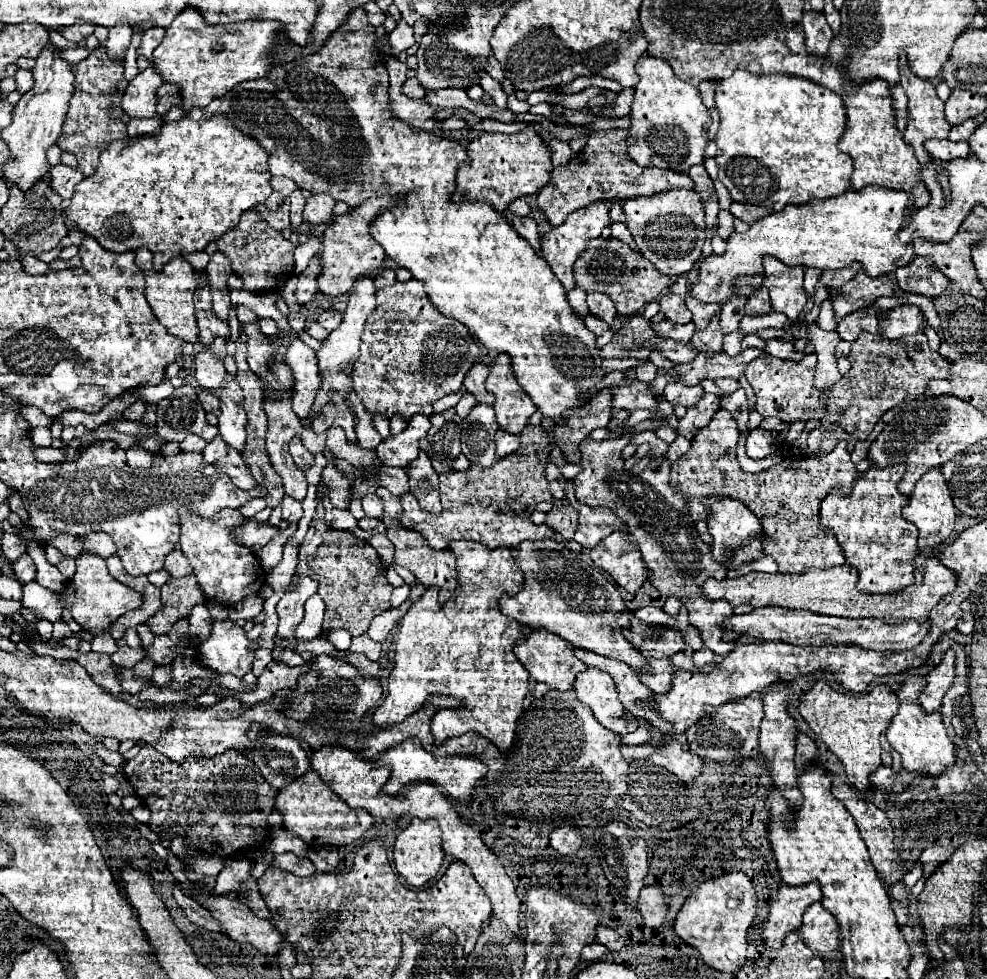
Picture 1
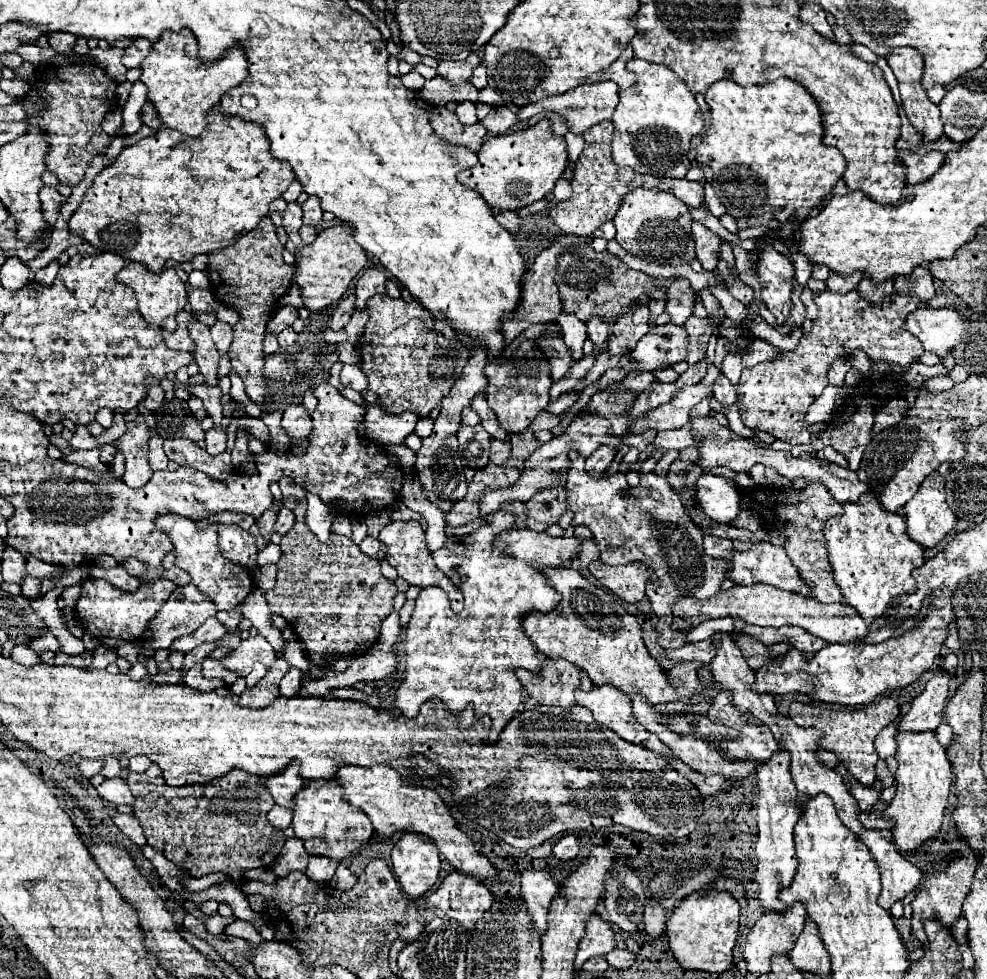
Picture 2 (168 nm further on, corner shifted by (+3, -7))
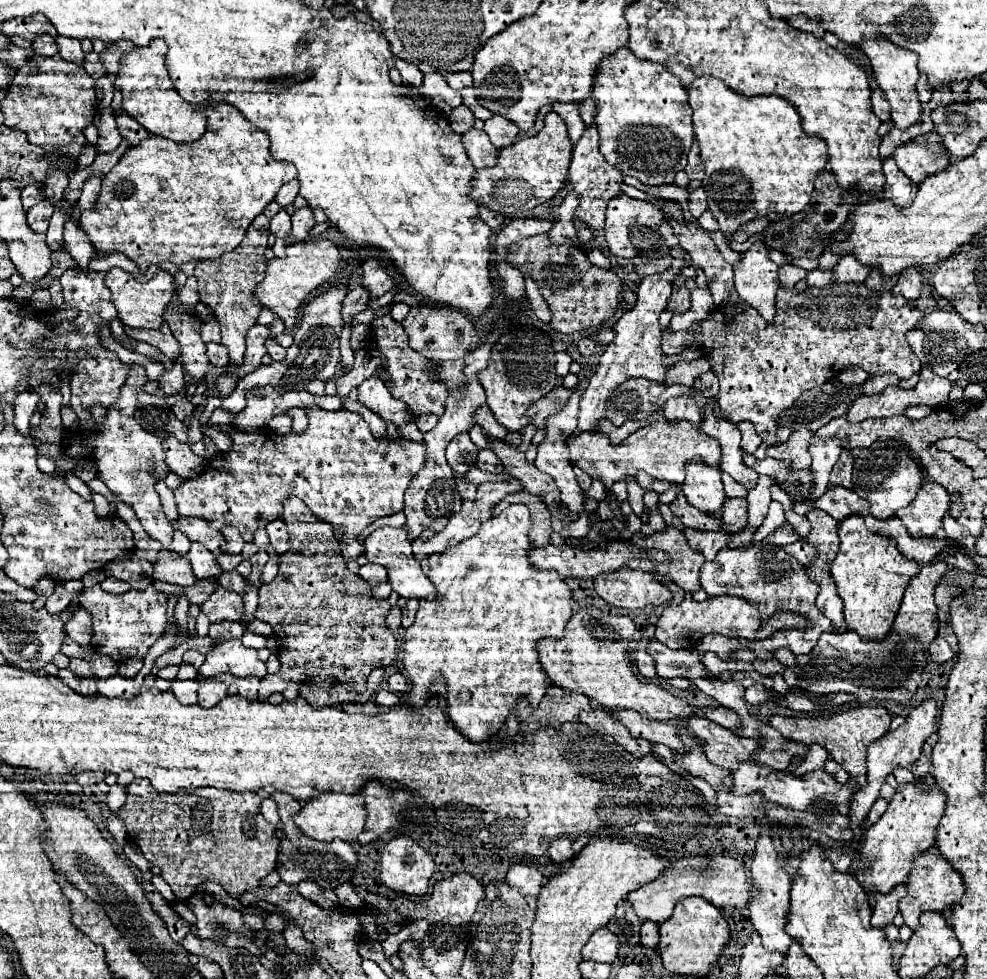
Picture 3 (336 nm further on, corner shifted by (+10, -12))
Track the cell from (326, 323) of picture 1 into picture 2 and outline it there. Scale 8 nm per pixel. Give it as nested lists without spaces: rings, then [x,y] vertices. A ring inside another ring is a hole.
[[[348,295],[342,303],[338,303],[338,307],[330,319],[330,329],[340,331],[348,323],[352,313],[354,313],[354,295]]]

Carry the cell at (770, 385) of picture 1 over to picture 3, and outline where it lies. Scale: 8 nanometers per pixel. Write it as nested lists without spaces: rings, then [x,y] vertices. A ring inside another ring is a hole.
[[[833,282],[825,288],[807,288],[803,292],[795,288],[779,288],[775,310],[777,312],[773,322],[767,324],[763,320],[757,320],[757,312],[753,312],[753,308],[747,302],[739,300],[737,304],[717,306],[709,314],[709,318],[705,318],[697,326],[695,332],[671,332],[669,328],[663,328],[661,336],[661,348],[665,354],[679,354],[691,346],[699,346],[703,350],[705,358],[709,358],[713,374],[719,380],[721,416],[731,420],[733,424],[749,420],[767,446],[777,444],[775,432],[781,412],[793,406],[801,392],[825,384],[847,366],[861,366],[867,374],[891,372],[897,374],[897,378],[911,378],[915,372],[921,370],[917,356],[909,350],[905,334],[921,322],[923,312],[917,310],[917,306],[905,300],[901,294],[869,290],[865,284],[855,282]]]

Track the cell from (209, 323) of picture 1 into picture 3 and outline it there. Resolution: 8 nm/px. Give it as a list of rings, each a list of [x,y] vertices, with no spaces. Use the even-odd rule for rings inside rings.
[[[163,322],[163,326],[153,332],[153,330],[139,330],[139,328],[129,328],[129,326],[123,326],[125,334],[133,340],[139,340],[139,342],[147,342],[147,344],[155,344],[167,358],[175,360],[179,356],[179,346],[177,346],[177,340],[175,336],[171,334],[169,326]]]

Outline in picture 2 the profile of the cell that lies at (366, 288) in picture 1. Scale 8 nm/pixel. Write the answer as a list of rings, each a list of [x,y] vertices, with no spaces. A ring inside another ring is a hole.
[[[366,269],[364,275],[356,281],[356,311],[364,311],[366,309],[366,301],[368,297],[376,295],[376,293],[384,293],[384,283],[386,283],[386,275],[380,269]]]

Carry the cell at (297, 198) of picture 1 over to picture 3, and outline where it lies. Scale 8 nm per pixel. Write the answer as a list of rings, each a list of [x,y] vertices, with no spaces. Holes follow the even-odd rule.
[[[285,210],[271,218],[271,234],[275,234],[277,238],[285,238],[291,234],[291,216]]]

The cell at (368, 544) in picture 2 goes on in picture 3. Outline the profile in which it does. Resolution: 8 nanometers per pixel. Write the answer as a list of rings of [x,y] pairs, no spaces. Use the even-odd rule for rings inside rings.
[[[365,564],[365,566],[361,566],[359,576],[365,582],[369,582],[371,586],[377,586],[381,582],[387,582],[387,570],[383,566],[377,566],[377,564]]]

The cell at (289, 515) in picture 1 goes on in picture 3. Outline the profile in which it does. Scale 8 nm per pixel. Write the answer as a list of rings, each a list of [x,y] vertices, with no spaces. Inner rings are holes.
[[[273,520],[267,526],[267,534],[271,540],[271,546],[277,554],[285,554],[289,550],[289,534],[287,534],[287,526],[283,520]]]

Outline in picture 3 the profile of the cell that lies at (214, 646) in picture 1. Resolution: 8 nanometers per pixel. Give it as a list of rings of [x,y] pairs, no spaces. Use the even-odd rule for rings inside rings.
[[[199,682],[199,704],[203,708],[217,706],[227,696],[227,686],[223,682]]]

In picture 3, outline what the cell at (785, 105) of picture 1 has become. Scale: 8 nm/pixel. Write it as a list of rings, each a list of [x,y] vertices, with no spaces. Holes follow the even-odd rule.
[[[699,76],[693,80],[687,88],[687,96],[693,110],[691,118],[695,140],[699,142],[701,160],[705,162],[703,190],[709,194],[709,210],[719,222],[721,232],[727,240],[741,224],[753,218],[765,216],[774,222],[777,216],[797,214],[807,206],[813,192],[813,182],[827,164],[827,146],[821,138],[809,136],[801,130],[801,118],[789,102],[773,96],[745,98],[729,90],[721,80],[713,76]]]

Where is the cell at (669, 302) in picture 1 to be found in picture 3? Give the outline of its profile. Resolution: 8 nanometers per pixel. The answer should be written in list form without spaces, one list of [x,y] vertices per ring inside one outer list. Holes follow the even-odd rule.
[[[679,276],[673,284],[673,298],[669,300],[669,310],[675,314],[683,314],[691,308],[691,292],[685,286],[685,276]]]

